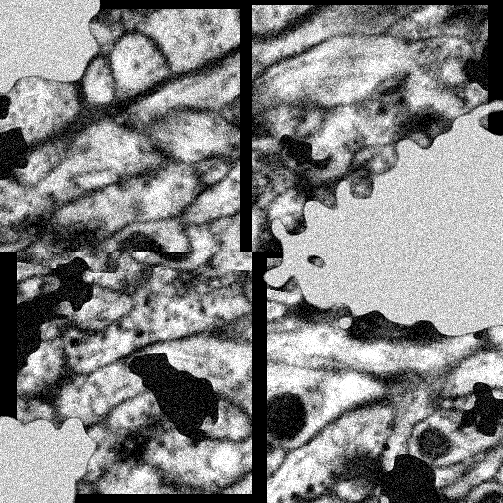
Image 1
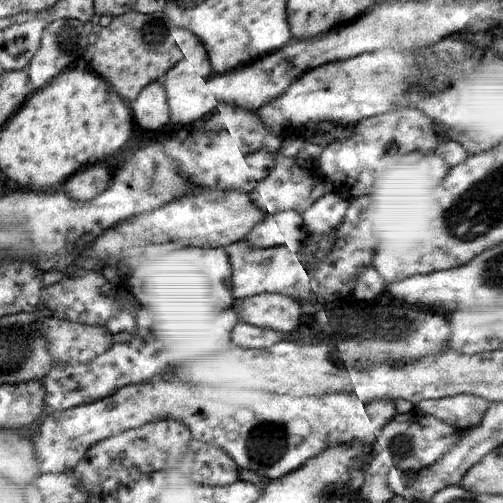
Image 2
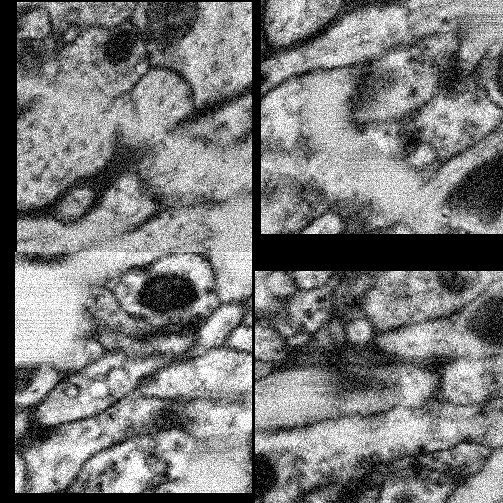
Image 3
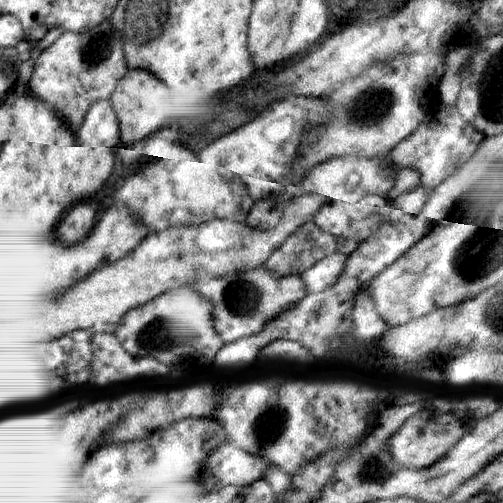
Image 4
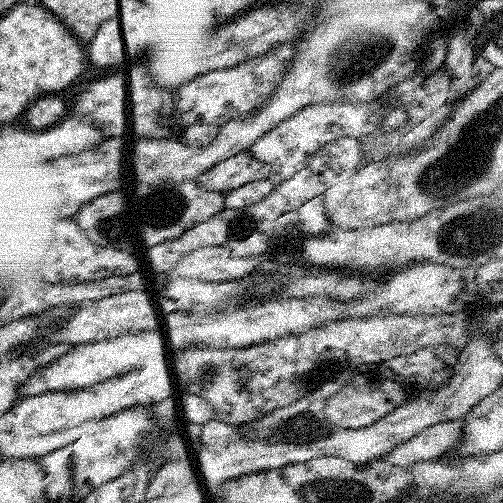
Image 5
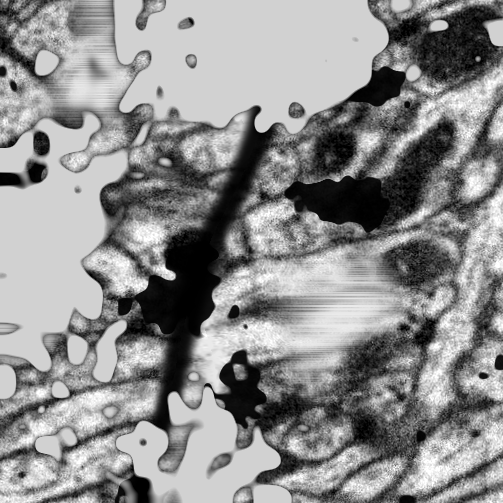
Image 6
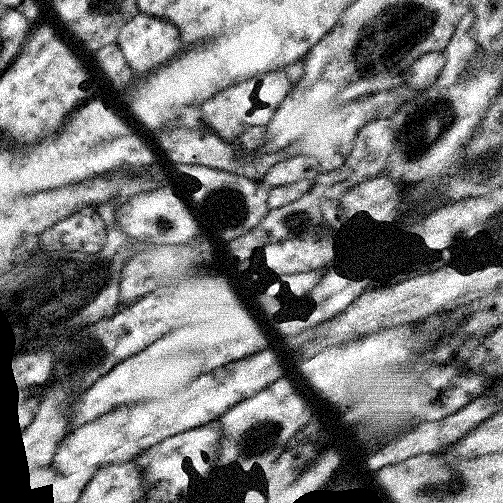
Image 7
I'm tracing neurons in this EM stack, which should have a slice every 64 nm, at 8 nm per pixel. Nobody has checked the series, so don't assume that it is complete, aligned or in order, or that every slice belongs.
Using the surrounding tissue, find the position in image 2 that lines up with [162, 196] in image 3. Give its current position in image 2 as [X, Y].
[173, 175]

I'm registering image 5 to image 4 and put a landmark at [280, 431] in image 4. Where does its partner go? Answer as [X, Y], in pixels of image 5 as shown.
[219, 382]

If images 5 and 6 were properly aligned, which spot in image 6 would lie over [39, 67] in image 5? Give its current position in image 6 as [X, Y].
[14, 120]

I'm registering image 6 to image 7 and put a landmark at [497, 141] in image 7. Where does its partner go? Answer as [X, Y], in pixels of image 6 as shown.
[403, 181]

